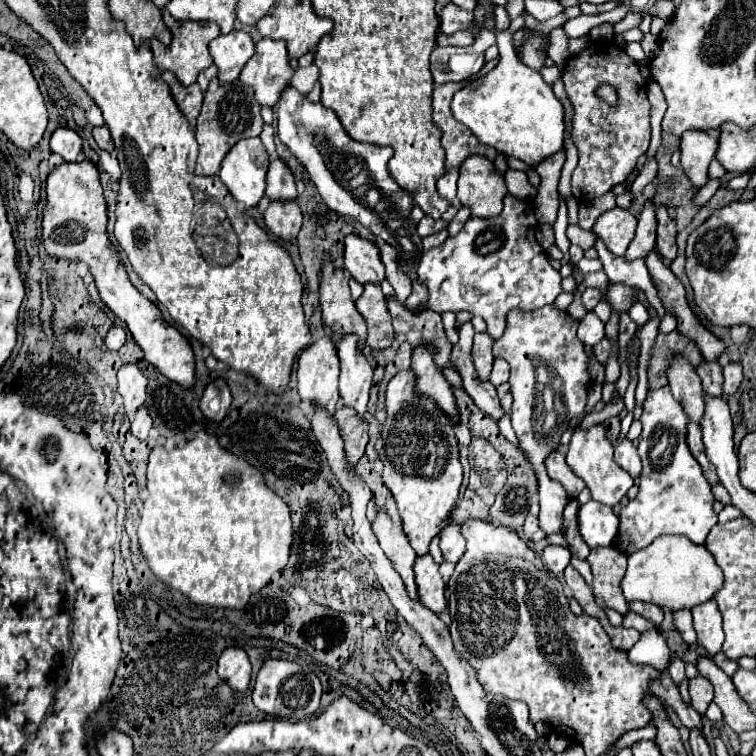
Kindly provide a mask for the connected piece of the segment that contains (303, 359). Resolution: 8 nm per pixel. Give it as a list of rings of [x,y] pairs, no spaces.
[[[322,337],[308,345],[298,357],[298,393],[304,401],[318,401],[334,413],[340,399],[340,362],[334,341]]]

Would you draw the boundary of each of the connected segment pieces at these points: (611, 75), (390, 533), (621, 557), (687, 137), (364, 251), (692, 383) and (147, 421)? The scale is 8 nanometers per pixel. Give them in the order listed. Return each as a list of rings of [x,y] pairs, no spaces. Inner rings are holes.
[[[592,41],[586,49],[582,49],[578,55],[574,55],[562,73],[568,99],[574,105],[574,119],[572,119],[572,139],[578,147],[578,167],[572,175],[572,195],[578,203],[592,201],[604,193],[608,193],[614,185],[622,183],[632,171],[642,153],[646,153],[650,145],[650,103],[646,99],[646,79],[640,75],[640,69],[632,57],[626,55],[626,51],[620,45],[606,43],[606,41]],[[600,85],[612,85],[616,89],[618,101],[616,105],[608,105],[600,97],[596,97],[596,89]]]
[[[378,511],[376,519],[372,523],[372,529],[378,535],[382,551],[386,553],[386,557],[390,557],[390,561],[394,563],[394,569],[398,569],[402,581],[406,583],[410,597],[418,599],[416,583],[414,583],[414,571],[412,571],[414,559],[418,555],[410,547],[410,541],[402,529],[402,523],[396,523],[388,513]]]
[[[610,545],[610,547],[592,549],[586,561],[590,563],[594,575],[592,583],[594,597],[602,599],[606,607],[612,607],[622,615],[626,615],[628,603],[620,589],[620,581],[626,573],[626,555],[618,551],[614,545]]]
[[[690,131],[680,137],[682,169],[696,187],[708,181],[708,165],[714,159],[718,141],[706,131]]]
[[[348,235],[344,243],[344,269],[360,283],[380,285],[386,279],[378,247],[358,235]]]
[[[674,353],[674,357],[670,357],[670,367],[666,373],[668,373],[668,385],[672,387],[676,401],[682,403],[690,421],[698,423],[704,409],[704,401],[702,401],[704,393],[696,369],[690,365],[688,359]]]
[[[142,405],[136,413],[134,413],[134,421],[132,421],[132,435],[138,439],[146,439],[148,431],[152,429],[152,419],[148,415],[146,405]]]

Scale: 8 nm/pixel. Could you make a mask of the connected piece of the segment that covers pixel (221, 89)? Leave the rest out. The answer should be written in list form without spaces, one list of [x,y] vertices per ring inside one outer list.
[[[218,79],[210,81],[208,91],[204,93],[202,113],[196,125],[196,141],[200,145],[200,155],[196,161],[196,175],[218,175],[220,163],[230,147],[236,141],[246,137],[258,137],[262,133],[264,121],[260,117],[260,103],[254,99],[254,89],[242,81],[232,81],[230,85],[220,85]]]

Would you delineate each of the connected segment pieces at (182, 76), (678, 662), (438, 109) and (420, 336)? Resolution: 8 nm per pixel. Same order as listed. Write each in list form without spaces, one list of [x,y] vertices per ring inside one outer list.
[[[164,11],[164,23],[172,31],[172,43],[164,51],[154,51],[156,65],[162,71],[170,69],[178,81],[182,81],[182,85],[192,85],[196,83],[200,71],[212,65],[208,43],[220,35],[220,29],[212,21],[176,21],[168,11]]]
[[[678,657],[678,659],[674,659],[672,663],[670,663],[670,667],[668,667],[668,673],[670,673],[670,677],[672,677],[672,681],[674,683],[680,683],[686,675],[684,675],[684,661]]]
[[[444,83],[434,89],[434,99],[432,99],[432,107],[434,107],[432,117],[434,117],[436,127],[442,131],[442,147],[446,151],[446,167],[448,169],[458,167],[472,153],[480,153],[490,159],[494,159],[498,153],[492,147],[480,143],[476,139],[476,135],[466,125],[456,121],[454,115],[450,113],[452,95],[458,89],[462,89],[462,83]]]
[[[388,299],[388,309],[392,315],[392,323],[394,323],[394,331],[406,335],[408,343],[412,347],[418,347],[420,343],[430,343],[436,345],[436,357],[434,361],[438,361],[438,365],[442,367],[454,367],[450,353],[452,353],[452,343],[446,337],[442,319],[438,313],[426,309],[420,315],[410,313],[408,309],[404,309],[404,305],[396,303],[394,299]]]

